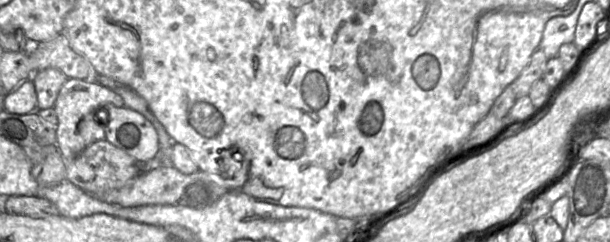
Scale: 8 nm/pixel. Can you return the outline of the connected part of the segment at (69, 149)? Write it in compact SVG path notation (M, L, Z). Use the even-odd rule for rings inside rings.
M68 78L63 84L53 108L58 118L56 146L66 162L75 158L91 143L105 139L105 130L101 116L100 120L95 117L95 113L104 109L105 105L122 107L124 106L124 101L114 91L94 81Z

